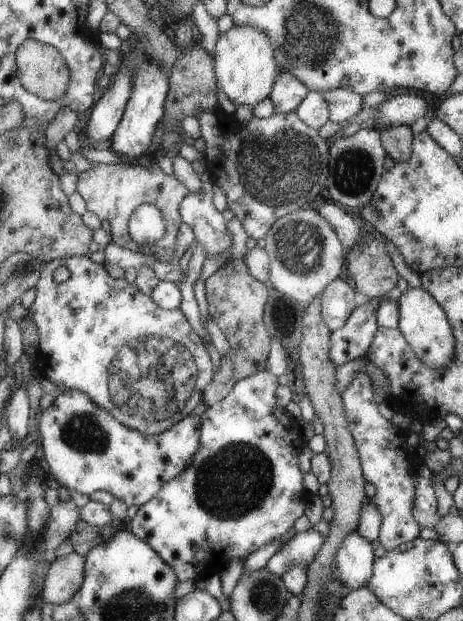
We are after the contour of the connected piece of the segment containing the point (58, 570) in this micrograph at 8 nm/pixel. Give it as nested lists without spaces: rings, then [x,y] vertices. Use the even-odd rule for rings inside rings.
[[[71,550],[55,559],[42,588],[45,603],[69,602],[82,588],[86,575],[86,557]]]

